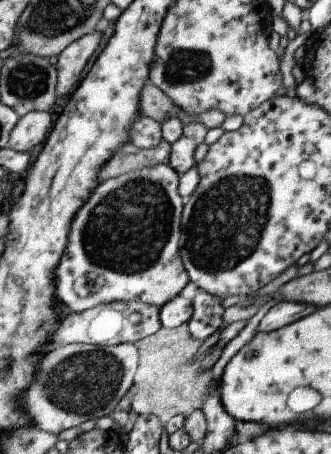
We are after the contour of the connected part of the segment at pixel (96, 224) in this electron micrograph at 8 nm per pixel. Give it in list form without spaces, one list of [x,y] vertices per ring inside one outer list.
[[[167,163],[156,164],[124,172],[123,174],[118,175],[118,177],[114,177],[114,179],[106,179],[106,181],[102,181],[102,183],[92,191],[92,195],[88,197],[84,202],[84,205],[80,206],[80,209],[72,218],[67,237],[67,244],[64,246],[64,253],[53,273],[53,282],[56,285],[55,297],[61,303],[61,306],[65,311],[70,313],[80,313],[100,304],[131,302],[136,300],[159,308],[173,297],[181,294],[182,288],[189,282],[189,279],[184,271],[179,256],[179,219],[181,218],[184,201],[177,192],[178,178],[179,175]]]

